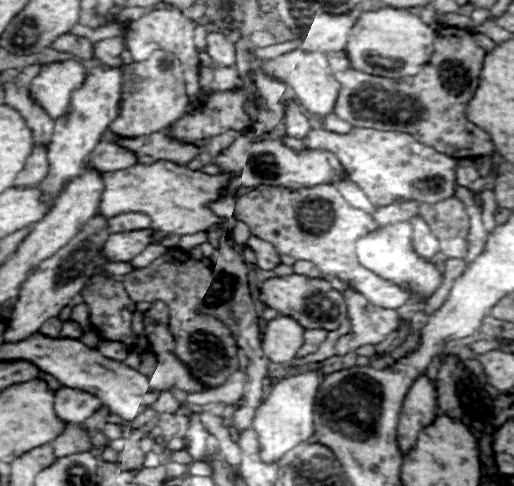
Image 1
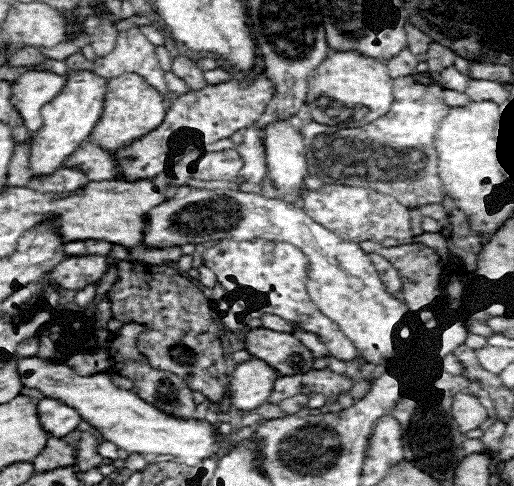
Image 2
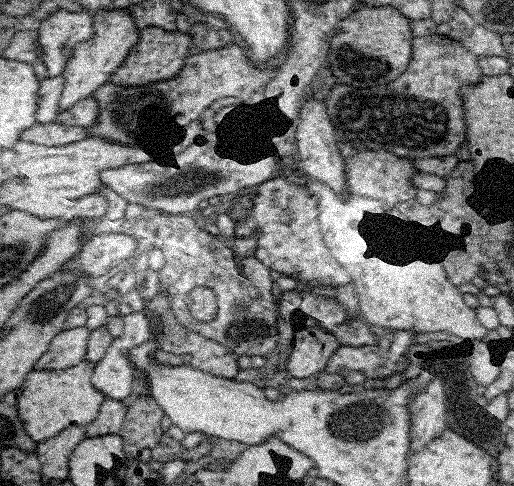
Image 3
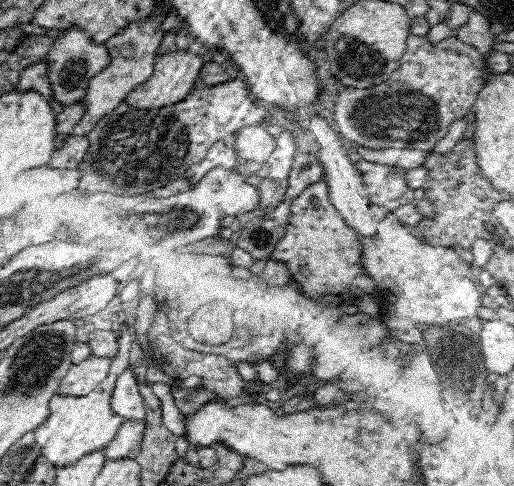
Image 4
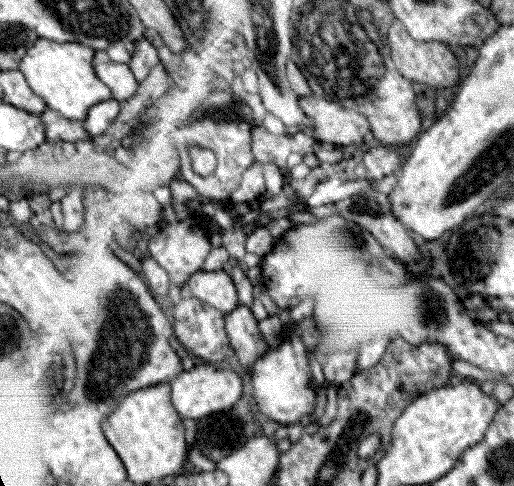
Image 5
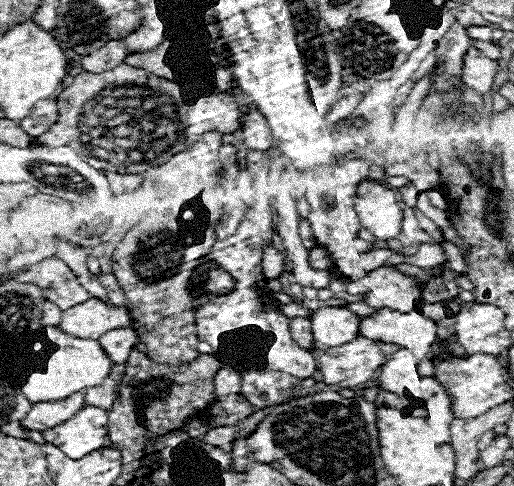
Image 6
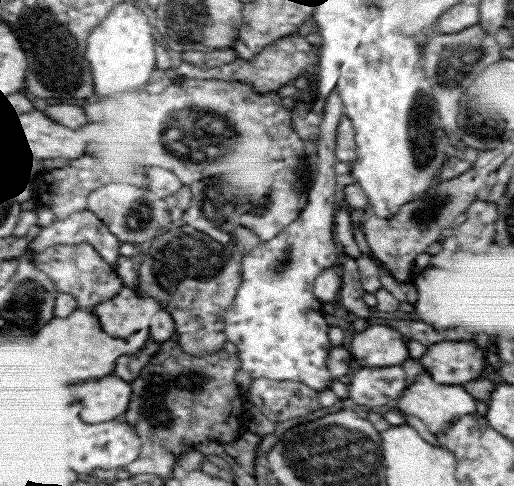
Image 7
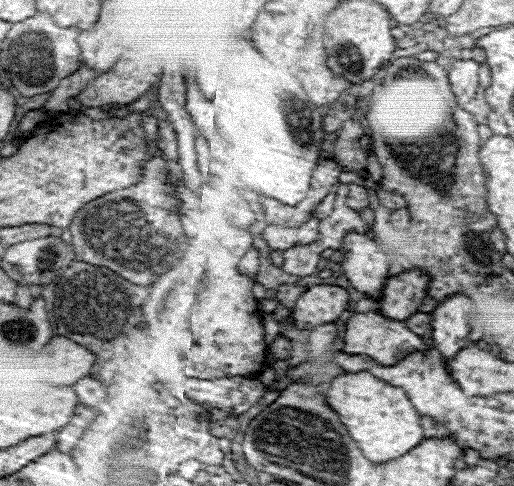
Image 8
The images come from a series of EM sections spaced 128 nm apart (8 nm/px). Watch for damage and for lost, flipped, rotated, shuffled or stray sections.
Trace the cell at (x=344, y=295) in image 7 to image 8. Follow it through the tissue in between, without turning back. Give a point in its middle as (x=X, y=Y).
(x=287, y=294)

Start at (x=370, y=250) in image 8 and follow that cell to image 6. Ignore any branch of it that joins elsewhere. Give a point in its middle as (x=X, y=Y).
(x=378, y=211)

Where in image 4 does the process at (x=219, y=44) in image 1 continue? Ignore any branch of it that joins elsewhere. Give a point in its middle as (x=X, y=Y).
(x=213, y=73)

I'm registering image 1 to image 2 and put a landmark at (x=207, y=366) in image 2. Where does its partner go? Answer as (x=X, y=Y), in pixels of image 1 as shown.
(x=246, y=314)

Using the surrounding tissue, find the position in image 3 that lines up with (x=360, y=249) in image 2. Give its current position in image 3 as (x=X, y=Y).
(x=377, y=208)

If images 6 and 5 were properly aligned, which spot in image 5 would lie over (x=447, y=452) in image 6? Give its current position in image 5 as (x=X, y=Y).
(x=132, y=478)

